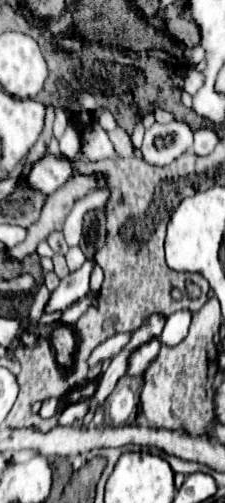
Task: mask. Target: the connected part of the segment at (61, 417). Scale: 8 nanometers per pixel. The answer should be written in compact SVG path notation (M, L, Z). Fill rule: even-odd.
M85 400L67 404L67 406L57 414L57 424L61 424L61 426L71 426L73 420L83 420L83 412L87 412L87 402L85 402Z

